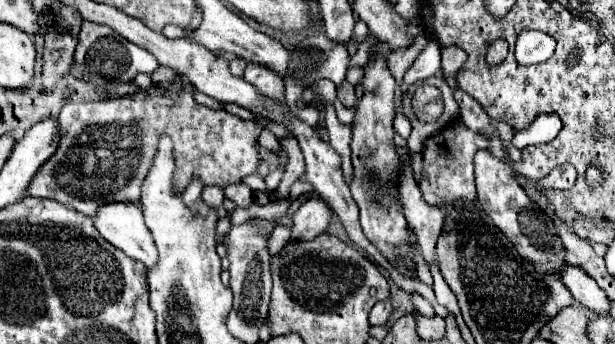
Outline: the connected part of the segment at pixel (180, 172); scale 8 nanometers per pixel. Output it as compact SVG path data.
M190 82L182 92L172 92L154 84L148 90L138 90L134 94L126 94L120 98L66 104L60 110L58 122L60 122L60 146L54 152L54 156L44 164L44 168L40 168L36 180L32 180L28 196L52 198L92 218L98 214L98 208L104 204L140 202L140 188L144 178L148 176L148 170L152 168L160 136L168 136L174 140L174 162L176 162L176 172L172 178L174 194L182 194L188 188L188 184L196 178L200 178L204 186L226 188L234 182L240 182L242 176L254 174L262 162L260 142L258 142L262 128L248 120L232 120L230 112L216 112L212 108L198 104L192 96Z

